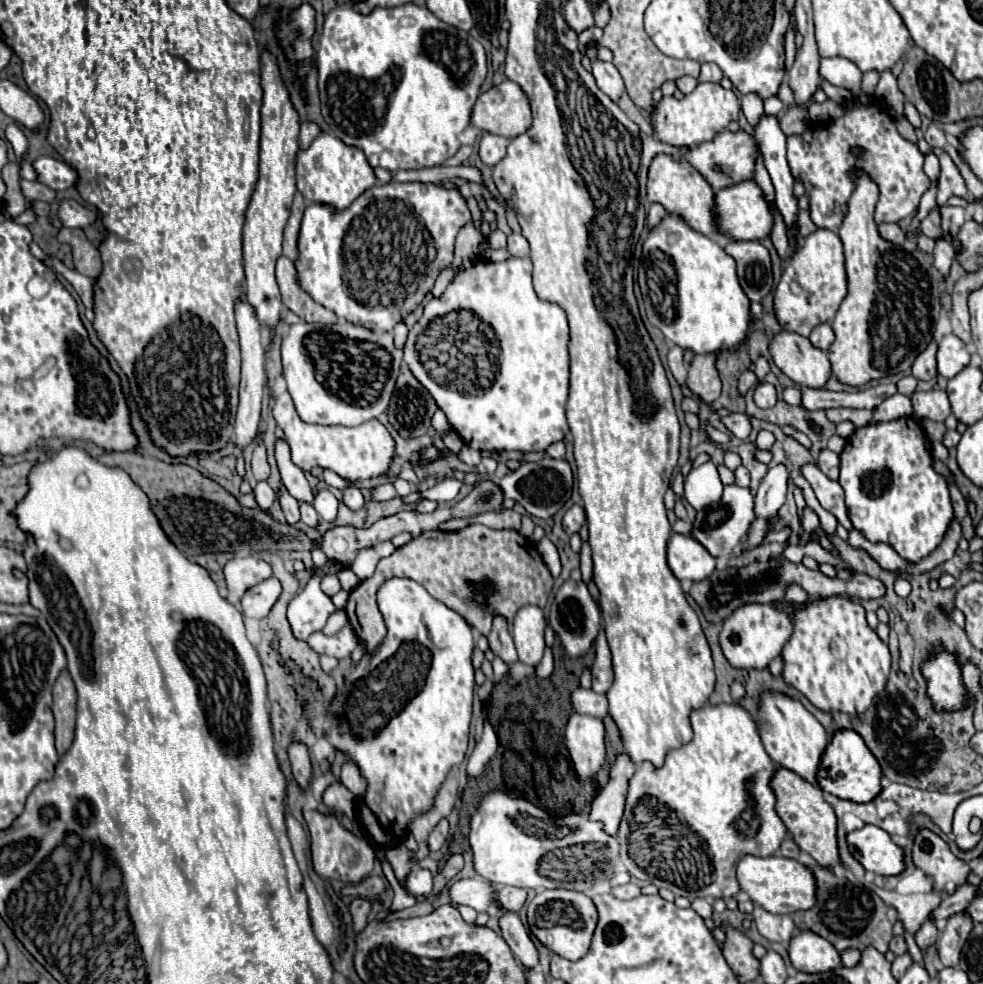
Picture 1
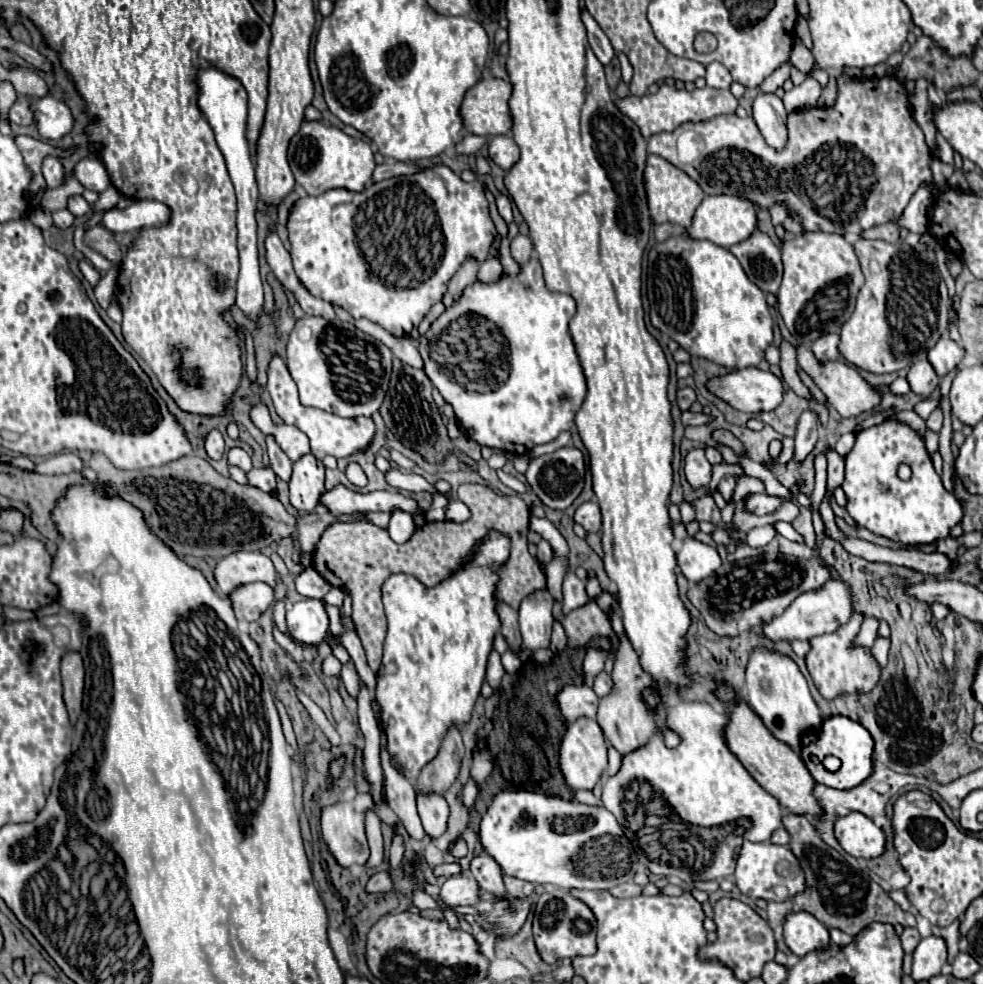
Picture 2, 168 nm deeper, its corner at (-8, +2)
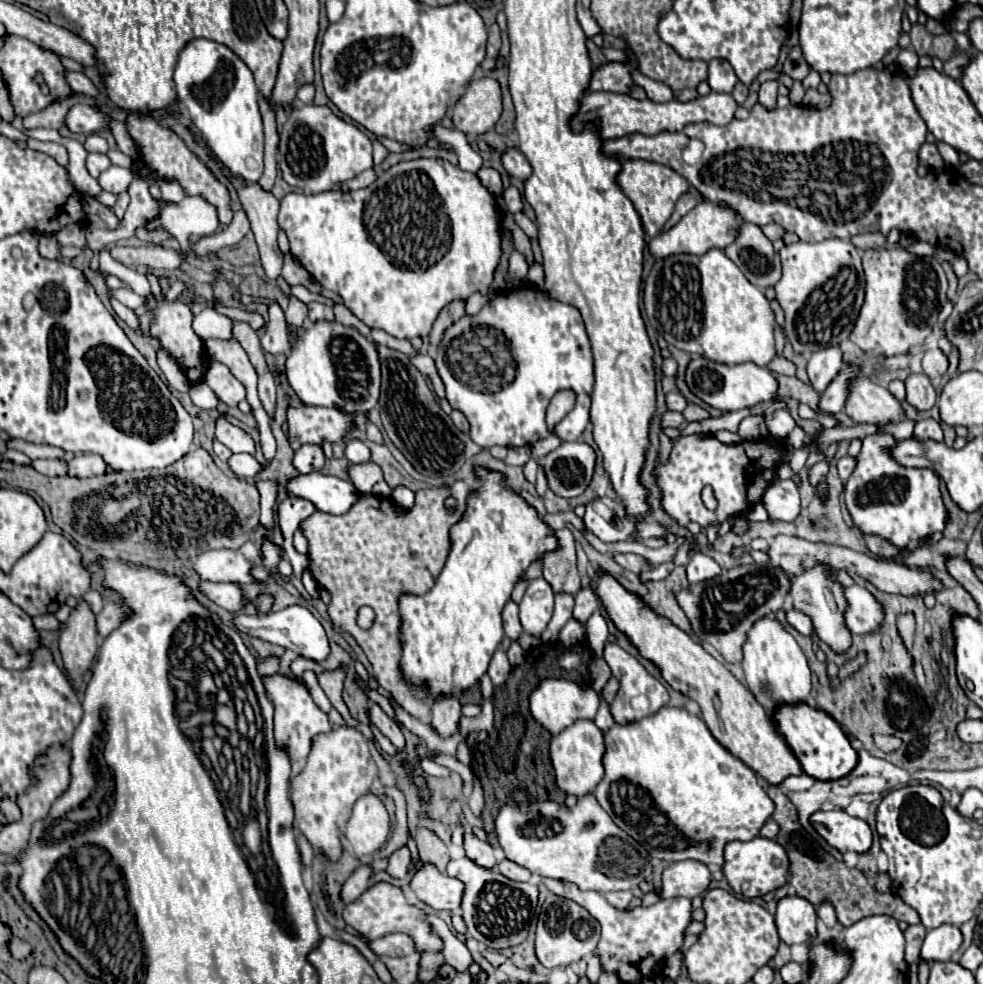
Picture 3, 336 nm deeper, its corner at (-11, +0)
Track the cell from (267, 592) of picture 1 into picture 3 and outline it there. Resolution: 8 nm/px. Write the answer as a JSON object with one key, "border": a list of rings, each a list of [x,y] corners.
{"border":[[[200,580],[198,584],[198,590],[202,594],[206,594],[214,604],[222,606],[224,610],[236,614],[244,604],[248,604],[244,598],[242,598],[242,592],[236,584],[220,584],[220,582],[206,582],[206,580]]]}

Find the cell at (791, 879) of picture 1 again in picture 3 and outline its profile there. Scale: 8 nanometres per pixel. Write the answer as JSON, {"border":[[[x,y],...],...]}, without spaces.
{"border":[[[760,836],[748,842],[734,840],[728,842],[724,848],[722,872],[736,894],[742,894],[744,898],[756,898],[776,890],[788,880],[788,856],[784,854],[784,848],[776,840],[768,840]]]}

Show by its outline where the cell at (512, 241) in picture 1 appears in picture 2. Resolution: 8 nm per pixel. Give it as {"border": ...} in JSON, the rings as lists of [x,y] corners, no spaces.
{"border":[[[517,234],[515,240],[511,242],[511,256],[517,264],[523,264],[525,260],[531,258],[531,252],[533,252],[533,244],[531,244],[531,238],[529,236],[523,236],[523,234]]]}

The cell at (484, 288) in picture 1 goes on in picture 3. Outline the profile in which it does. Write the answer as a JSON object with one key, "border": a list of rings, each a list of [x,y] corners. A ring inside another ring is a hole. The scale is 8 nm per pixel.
{"border":[[[530,284],[498,294],[474,318],[470,316],[460,318],[460,322],[452,324],[444,332],[444,338],[436,354],[438,356],[434,360],[438,374],[446,386],[446,398],[452,408],[464,412],[464,416],[470,422],[470,438],[482,448],[492,448],[496,444],[530,446],[536,440],[546,438],[550,434],[546,426],[546,408],[550,398],[558,390],[572,390],[576,394],[576,404],[572,412],[568,412],[568,416],[564,416],[558,422],[558,426],[554,426],[554,434],[564,442],[580,440],[586,424],[590,422],[588,410],[590,410],[592,386],[594,386],[592,350],[580,312],[574,306],[548,298],[544,292],[536,290]],[[490,326],[494,330],[504,332],[508,338],[504,338],[504,334],[500,332],[492,332],[492,330],[484,332],[484,328]]]}

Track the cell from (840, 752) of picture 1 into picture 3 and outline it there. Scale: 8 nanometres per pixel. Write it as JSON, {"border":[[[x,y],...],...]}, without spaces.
{"border":[[[804,702],[780,704],[772,714],[772,722],[778,734],[784,738],[784,742],[792,750],[792,754],[796,756],[796,760],[800,762],[802,770],[810,774],[812,778],[836,780],[854,770],[858,762],[856,750],[850,746],[850,740],[842,732],[840,724],[832,722],[832,718],[828,718],[828,714],[824,714],[822,710],[816,710]]]}

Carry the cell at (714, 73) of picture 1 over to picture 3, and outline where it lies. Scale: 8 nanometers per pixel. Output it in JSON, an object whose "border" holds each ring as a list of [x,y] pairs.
{"border":[[[726,60],[708,62],[708,84],[714,92],[732,92],[736,82],[738,78]]]}

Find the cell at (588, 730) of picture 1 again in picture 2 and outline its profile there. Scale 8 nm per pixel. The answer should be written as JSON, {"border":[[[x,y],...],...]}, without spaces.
{"border":[[[585,716],[577,718],[573,724],[569,724],[561,742],[561,772],[567,784],[573,790],[581,790],[581,788],[593,790],[605,768],[607,768],[607,740],[601,732],[601,726],[597,724],[597,720]]]}

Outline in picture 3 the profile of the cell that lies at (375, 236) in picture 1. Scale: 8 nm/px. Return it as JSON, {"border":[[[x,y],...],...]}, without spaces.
{"border":[[[418,158],[418,160],[410,160],[410,162],[398,162],[392,168],[388,168],[382,176],[378,176],[370,186],[360,188],[360,190],[350,190],[350,192],[340,192],[340,190],[328,190],[328,192],[320,192],[320,194],[300,194],[300,192],[292,192],[288,196],[282,198],[280,202],[280,214],[278,214],[278,224],[280,228],[286,232],[288,240],[290,240],[290,252],[294,254],[294,258],[308,270],[308,274],[320,282],[326,290],[338,292],[344,298],[344,304],[352,310],[352,314],[356,318],[360,318],[366,326],[370,328],[380,328],[396,338],[426,338],[432,330],[432,324],[438,316],[438,312],[454,302],[454,300],[468,300],[468,296],[472,296],[474,292],[486,294],[492,278],[494,278],[494,270],[500,262],[502,256],[502,248],[500,248],[500,212],[496,206],[494,196],[486,190],[486,186],[478,180],[476,174],[464,172],[458,166],[450,164],[448,160],[440,160],[440,158]]]}

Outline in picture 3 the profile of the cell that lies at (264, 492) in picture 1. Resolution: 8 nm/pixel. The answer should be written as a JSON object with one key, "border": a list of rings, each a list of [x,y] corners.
{"border":[[[246,452],[232,454],[228,458],[228,466],[238,478],[254,478],[260,472],[260,462],[252,454],[246,454]]]}

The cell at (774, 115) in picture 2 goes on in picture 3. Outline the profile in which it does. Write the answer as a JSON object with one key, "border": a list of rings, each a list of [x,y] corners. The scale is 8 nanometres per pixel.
{"border":[[[768,80],[760,86],[760,104],[766,108],[776,108],[776,94],[778,94],[778,80]]]}

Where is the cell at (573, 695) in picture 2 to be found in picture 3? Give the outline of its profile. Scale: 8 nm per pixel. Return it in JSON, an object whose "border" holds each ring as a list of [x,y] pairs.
{"border":[[[546,678],[530,694],[530,714],[540,722],[552,736],[560,734],[564,728],[572,726],[578,718],[592,720],[598,712],[600,696],[592,688],[582,688],[564,678]]]}

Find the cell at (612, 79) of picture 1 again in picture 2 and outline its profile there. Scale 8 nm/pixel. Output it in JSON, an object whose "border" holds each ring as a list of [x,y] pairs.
{"border":[[[583,12],[581,16],[583,16],[583,24],[585,24],[585,28],[587,28],[589,46],[591,46],[591,50],[595,52],[597,60],[599,60],[601,64],[605,64],[605,66],[611,64],[611,60],[615,58],[615,50],[613,50],[609,38],[607,38],[605,32],[599,28],[599,24],[589,16],[589,12]]]}

